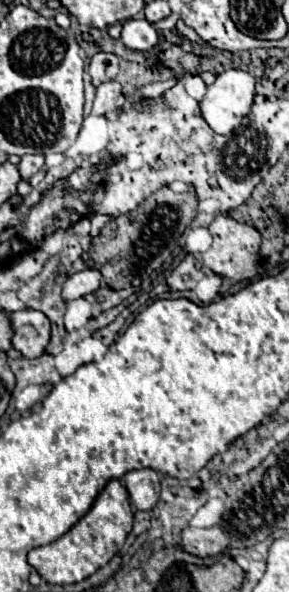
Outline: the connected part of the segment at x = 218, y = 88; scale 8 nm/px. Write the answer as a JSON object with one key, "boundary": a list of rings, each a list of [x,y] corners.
{"boundary":[[[230,69],[216,77],[200,101],[202,117],[214,133],[228,135],[250,113],[254,101],[254,77]]]}

